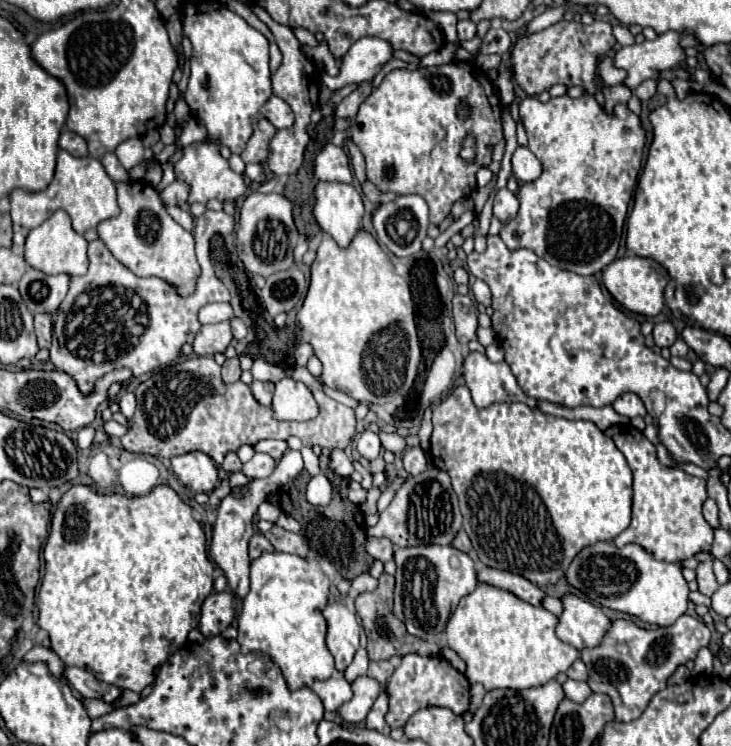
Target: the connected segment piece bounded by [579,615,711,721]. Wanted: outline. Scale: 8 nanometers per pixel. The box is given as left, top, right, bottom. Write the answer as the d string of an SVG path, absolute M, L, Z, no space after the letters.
M681 615L671 627L645 629L627 619L611 621L603 641L593 649L579 653L589 671L589 687L599 693L607 693L613 699L615 721L633 721L649 705L651 697L667 687L669 675L689 659L695 659L697 651L711 639L707 625L691 615Z

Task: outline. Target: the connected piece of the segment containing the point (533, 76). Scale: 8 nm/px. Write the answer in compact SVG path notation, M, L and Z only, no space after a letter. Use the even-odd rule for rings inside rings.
M559 21L539 33L521 33L511 51L511 67L515 75L515 83L529 95L535 97L541 91L561 83L561 85L577 85L585 93L595 95L601 91L597 85L597 59L613 49L615 37L611 33L611 25L605 21L593 21L591 25L575 23L575 21Z

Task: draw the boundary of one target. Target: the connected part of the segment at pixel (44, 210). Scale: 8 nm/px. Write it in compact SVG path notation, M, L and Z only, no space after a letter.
M59 151L57 155L57 169L51 185L43 191L29 193L25 189L11 191L11 219L13 223L33 229L39 227L53 211L63 209L69 213L73 221L73 229L77 233L85 233L87 229L97 227L101 221L115 217L119 213L117 205L117 189L111 177L107 175L103 163L95 157L75 157L67 151Z

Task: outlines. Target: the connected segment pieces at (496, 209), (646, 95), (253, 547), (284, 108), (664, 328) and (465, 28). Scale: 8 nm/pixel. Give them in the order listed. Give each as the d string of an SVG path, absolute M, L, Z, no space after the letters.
M501 189L495 195L495 201L493 201L493 217L499 219L501 223L503 221L511 221L511 217L515 217L517 209L519 209L519 203L517 203L515 193L511 193L507 189Z
M647 79L647 81L643 81L635 91L633 91L641 101L647 101L647 99L651 99L653 95L655 95L655 81L653 79Z
M263 533L253 535L251 541L249 541L249 557L251 557L251 561L255 561L255 557L261 557L265 551L267 551L267 553L273 551L273 547L271 547L271 543L265 539L265 535L263 535Z
M269 97L261 109L261 115L267 117L277 129L285 129L293 125L293 113L291 107L281 97Z
M669 321L657 323L653 329L653 337L655 337L655 345L659 347L671 347L677 341L677 331Z
M459 21L457 23L457 33L459 33L459 39L465 41L465 39L473 39L475 37L475 23L473 21Z

